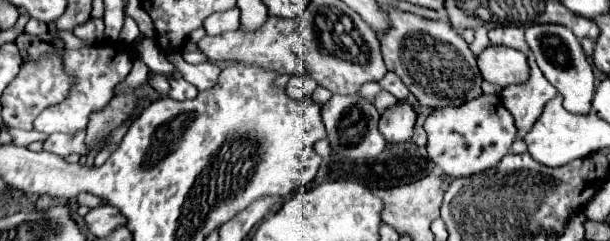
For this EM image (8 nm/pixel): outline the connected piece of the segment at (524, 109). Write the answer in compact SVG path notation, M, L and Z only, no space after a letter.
M527 52L529 60L529 80L523 84L507 86L503 90L503 106L513 114L517 126L517 138L523 138L529 132L529 126L539 118L545 102L557 96L557 90L547 82L541 68L535 62L533 52Z

